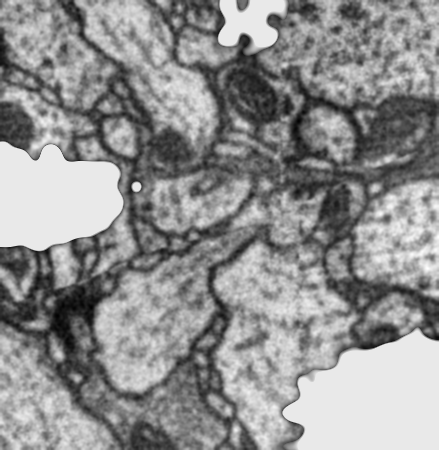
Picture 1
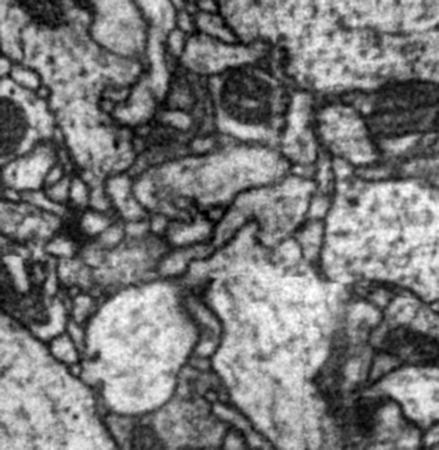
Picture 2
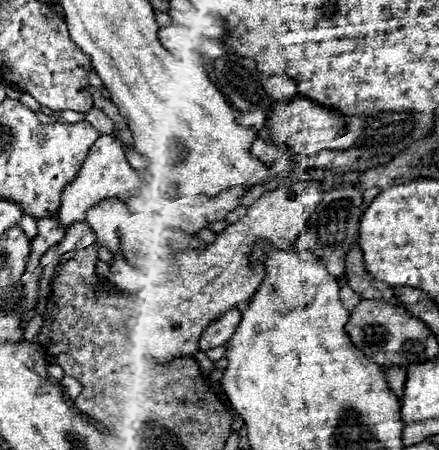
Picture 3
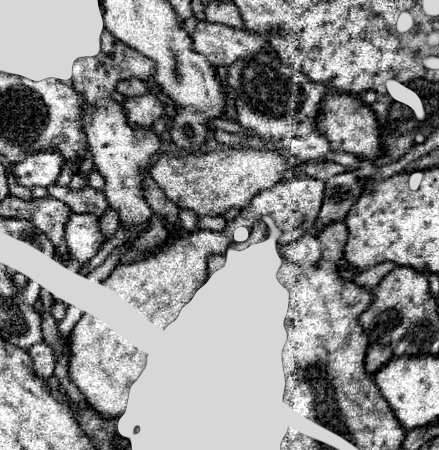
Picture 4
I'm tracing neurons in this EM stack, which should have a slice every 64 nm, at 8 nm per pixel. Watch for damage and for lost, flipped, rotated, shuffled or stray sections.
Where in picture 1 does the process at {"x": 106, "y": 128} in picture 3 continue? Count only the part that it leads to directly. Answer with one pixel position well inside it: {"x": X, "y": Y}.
{"x": 113, "y": 105}

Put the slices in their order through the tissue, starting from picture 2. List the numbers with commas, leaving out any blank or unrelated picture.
2, 4, 1, 3

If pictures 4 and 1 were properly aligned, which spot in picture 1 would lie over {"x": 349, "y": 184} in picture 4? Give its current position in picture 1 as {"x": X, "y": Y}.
{"x": 355, "y": 186}

